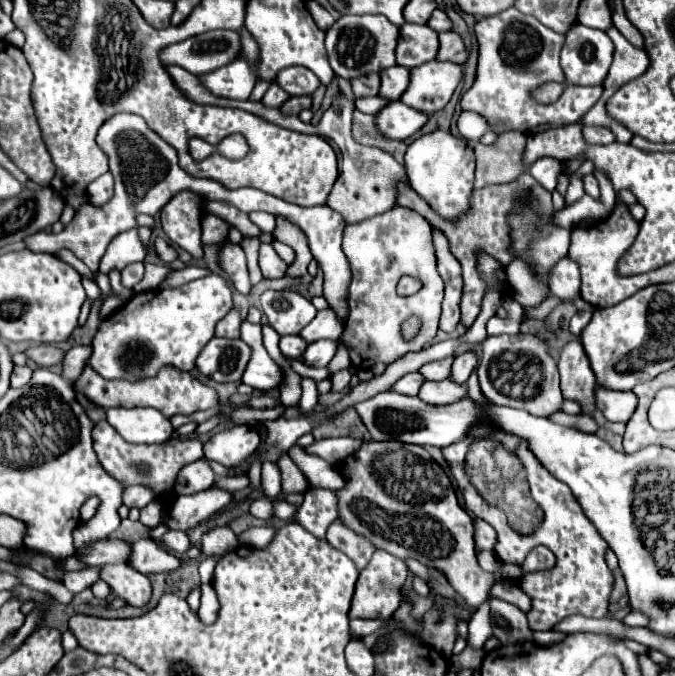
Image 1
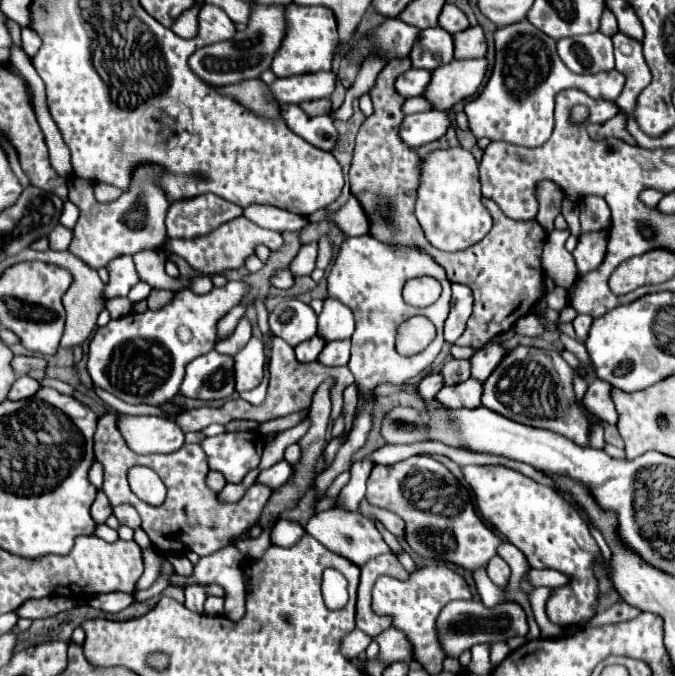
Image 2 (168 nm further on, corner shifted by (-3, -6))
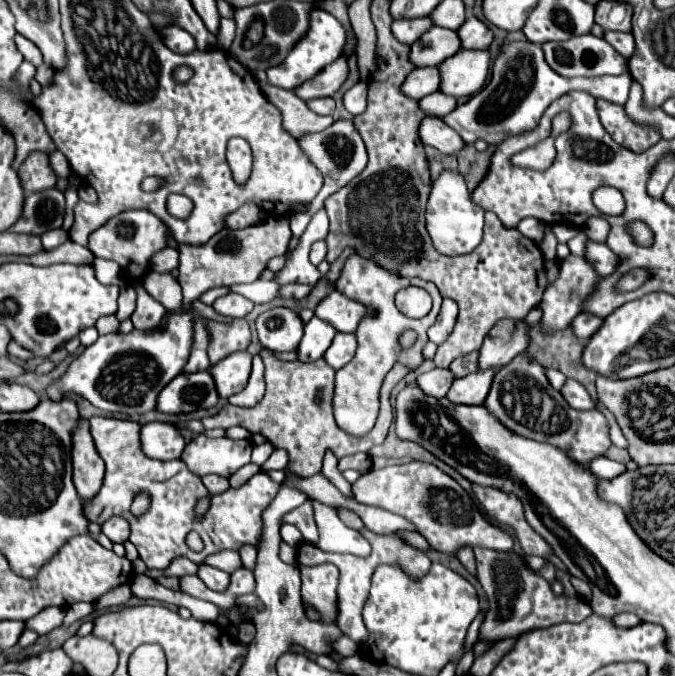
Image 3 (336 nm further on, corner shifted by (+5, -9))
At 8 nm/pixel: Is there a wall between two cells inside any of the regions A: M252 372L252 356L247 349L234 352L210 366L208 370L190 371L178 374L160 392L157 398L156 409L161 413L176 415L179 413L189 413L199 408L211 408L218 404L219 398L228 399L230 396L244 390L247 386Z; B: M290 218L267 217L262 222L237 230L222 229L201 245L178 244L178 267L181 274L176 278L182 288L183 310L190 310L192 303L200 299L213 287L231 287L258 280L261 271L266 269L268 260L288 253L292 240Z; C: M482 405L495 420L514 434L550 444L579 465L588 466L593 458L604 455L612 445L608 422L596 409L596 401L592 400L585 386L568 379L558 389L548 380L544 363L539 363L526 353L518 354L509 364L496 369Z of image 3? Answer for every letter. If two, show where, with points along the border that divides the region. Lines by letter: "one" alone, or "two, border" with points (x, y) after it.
A: two, border (209, 369), (208, 371), (215, 383), (219, 397)
B: one
C: two, border (560, 389), (560, 394), (572, 407), (579, 410), (595, 409)

